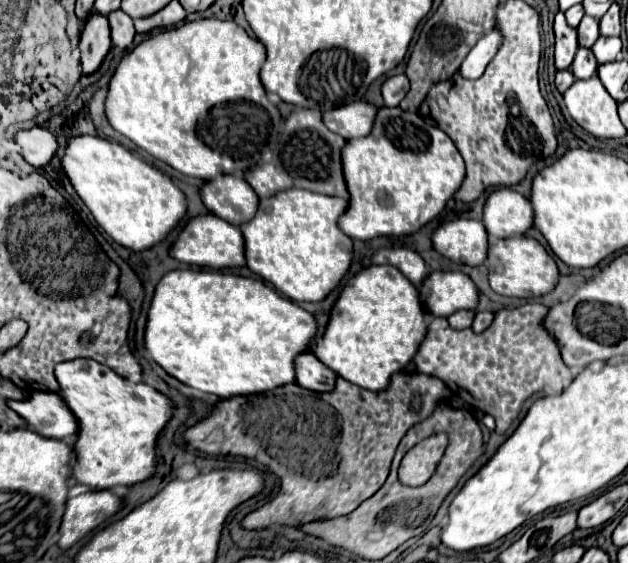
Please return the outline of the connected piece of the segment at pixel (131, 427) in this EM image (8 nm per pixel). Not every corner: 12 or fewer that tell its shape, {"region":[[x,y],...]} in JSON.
{"region":[[86,358],[56,364],[72,482],[152,476],[168,398]]}

